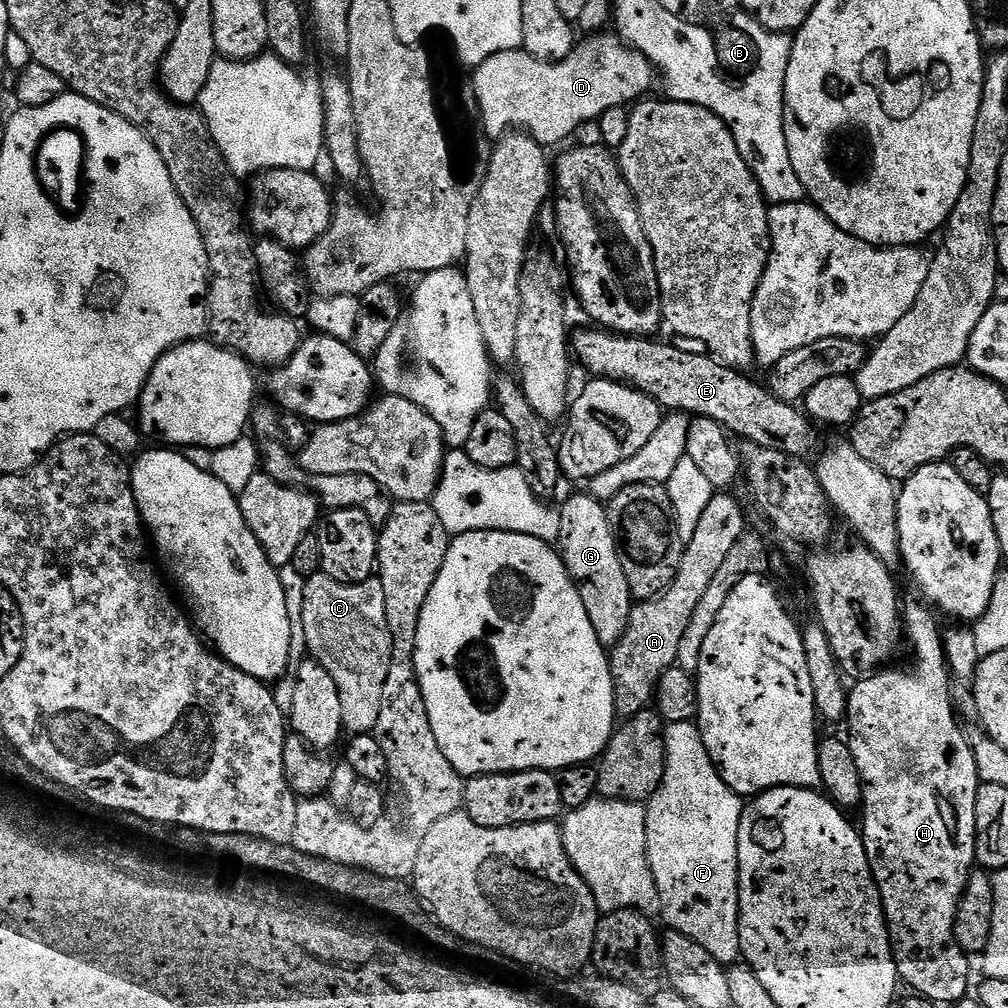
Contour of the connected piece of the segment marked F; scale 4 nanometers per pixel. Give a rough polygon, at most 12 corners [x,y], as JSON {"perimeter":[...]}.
{"perimeter":[[695,723],[647,801],[667,927],[741,959],[745,801]]}

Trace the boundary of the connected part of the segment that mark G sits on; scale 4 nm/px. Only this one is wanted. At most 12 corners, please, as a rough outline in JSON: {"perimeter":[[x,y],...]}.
{"perimeter":[[593,496],[559,509],[562,567],[594,634],[614,646],[634,597]]}

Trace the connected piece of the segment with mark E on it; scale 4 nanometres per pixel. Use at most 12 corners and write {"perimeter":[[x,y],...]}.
{"perimeter":[[587,326],[593,377],[733,437],[812,458],[817,425],[735,367]]}

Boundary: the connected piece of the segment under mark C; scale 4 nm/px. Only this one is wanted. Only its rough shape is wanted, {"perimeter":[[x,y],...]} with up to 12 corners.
{"perimeter":[[379,578],[304,582],[308,656],[375,733],[392,639]]}

